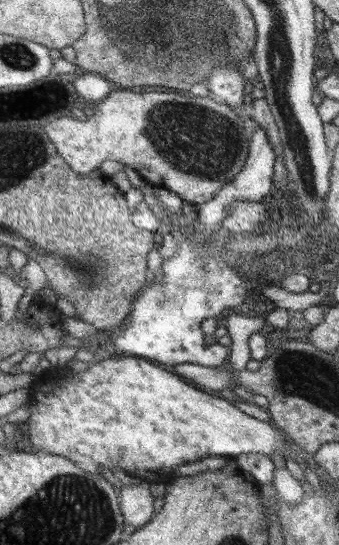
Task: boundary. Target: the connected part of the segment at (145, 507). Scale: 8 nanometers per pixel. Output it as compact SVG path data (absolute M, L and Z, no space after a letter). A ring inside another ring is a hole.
M142 480L134 486L121 486L118 492L120 498L120 510L124 516L124 522L135 529L140 529L152 517L153 497L148 491L148 481Z

